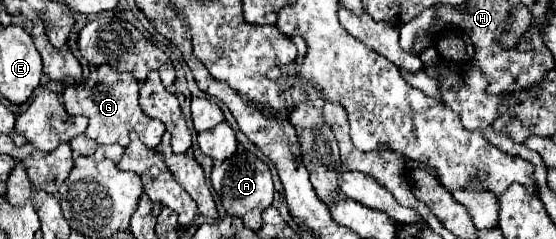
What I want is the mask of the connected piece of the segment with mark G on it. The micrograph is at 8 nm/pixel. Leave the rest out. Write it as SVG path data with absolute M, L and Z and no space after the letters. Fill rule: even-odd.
M101 65L97 67L87 83L69 85L63 93L63 105L69 115L85 115L89 119L89 127L85 135L99 145L119 143L121 147L129 145L129 133L135 131L139 139L149 147L155 149L161 143L165 133L165 125L141 113L139 109L139 83L131 77L131 73L115 73L115 69Z

